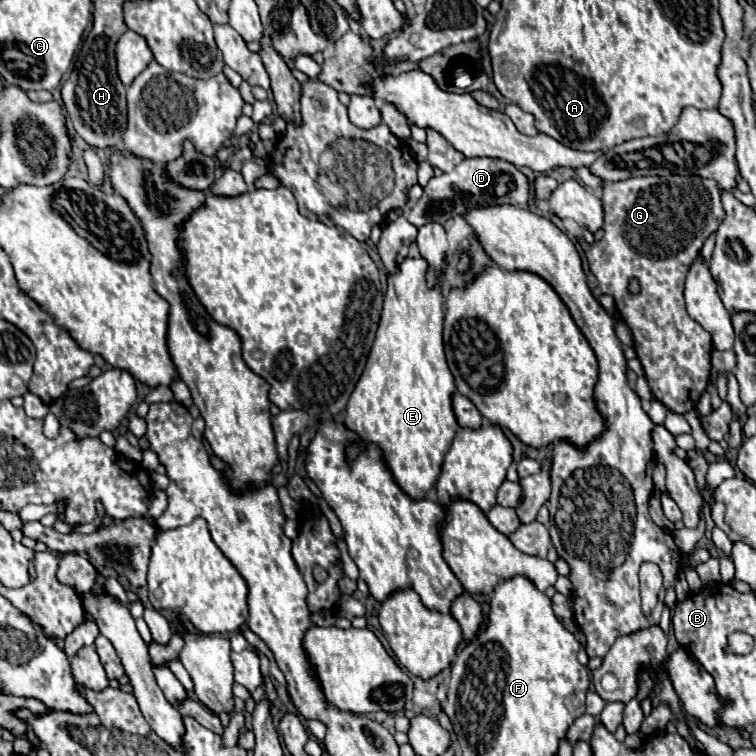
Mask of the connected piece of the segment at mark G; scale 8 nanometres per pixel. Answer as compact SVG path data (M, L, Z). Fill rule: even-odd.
M640 176L628 178L622 182L604 184L602 192L604 204L604 238L602 242L588 248L584 240L582 248L586 252L592 274L598 278L600 294L612 294L616 308L634 336L634 348L642 362L648 386L652 396L660 400L668 410L676 414L686 414L696 408L702 392L710 380L710 352L712 338L710 334L694 322L684 304L684 280L690 270L690 264L700 254L704 240L714 234L724 220L724 208L720 202L720 186L716 180L700 176ZM630 278L640 280L640 294L632 296L626 290Z

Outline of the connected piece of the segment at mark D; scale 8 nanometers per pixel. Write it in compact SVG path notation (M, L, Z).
M464 158L458 166L454 166L452 172L434 176L428 182L422 198L408 214L408 220L416 228L428 222L444 224L450 218L464 216L464 212L468 212L470 208L486 208L498 204L526 206L528 198L530 198L530 182L514 164L494 158Z

